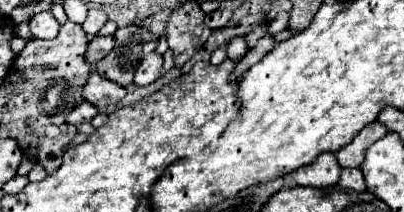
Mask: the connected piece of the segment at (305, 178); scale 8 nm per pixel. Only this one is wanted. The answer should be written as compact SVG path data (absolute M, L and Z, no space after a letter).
M321 153L321 157L317 157L317 161L313 161L313 165L303 165L301 169L297 169L293 173L293 179L297 181L297 185L303 187L331 187L339 181L339 173L341 173L341 165L337 163L333 153Z

